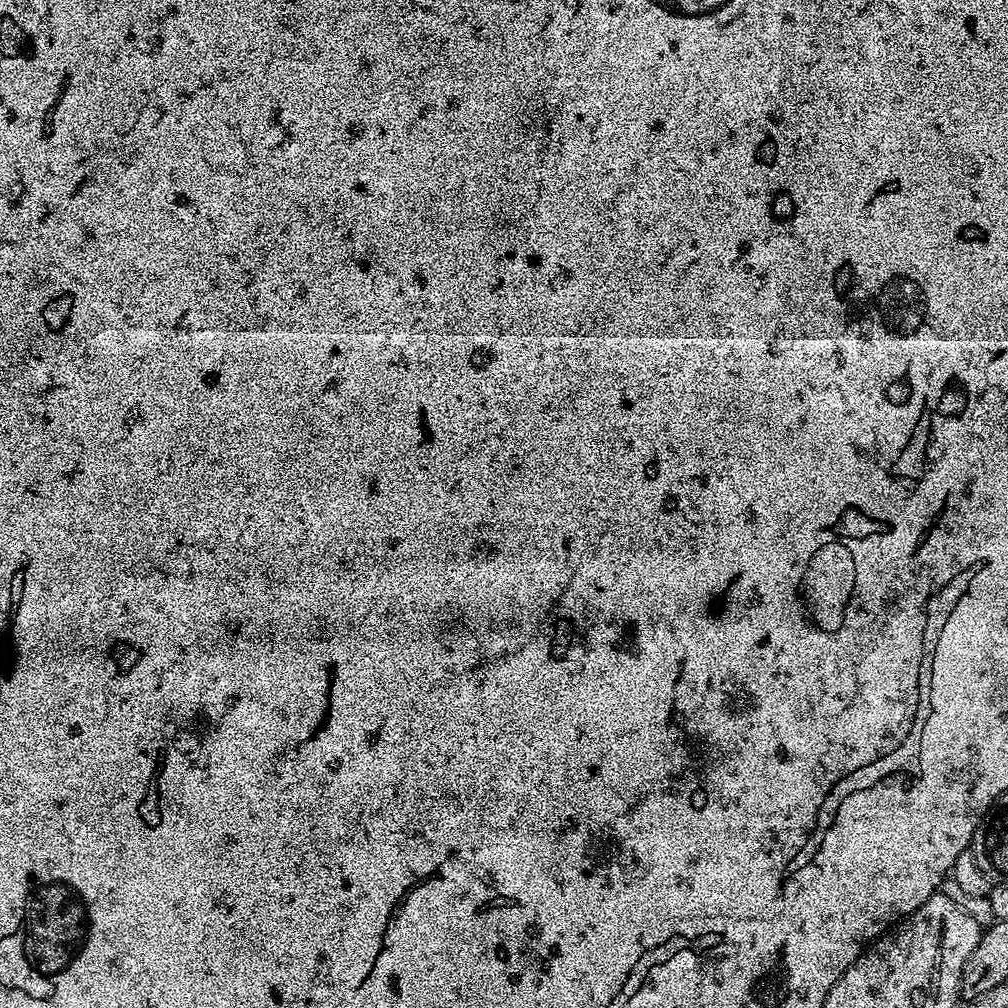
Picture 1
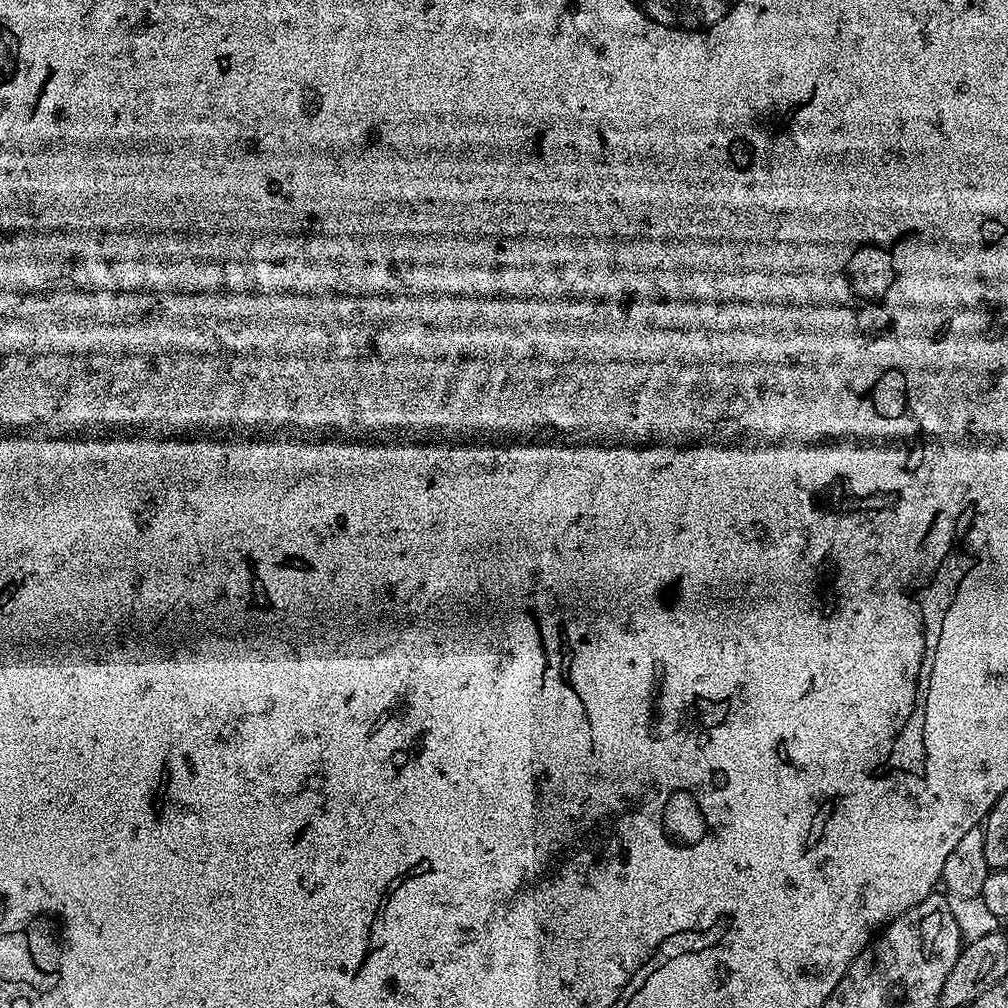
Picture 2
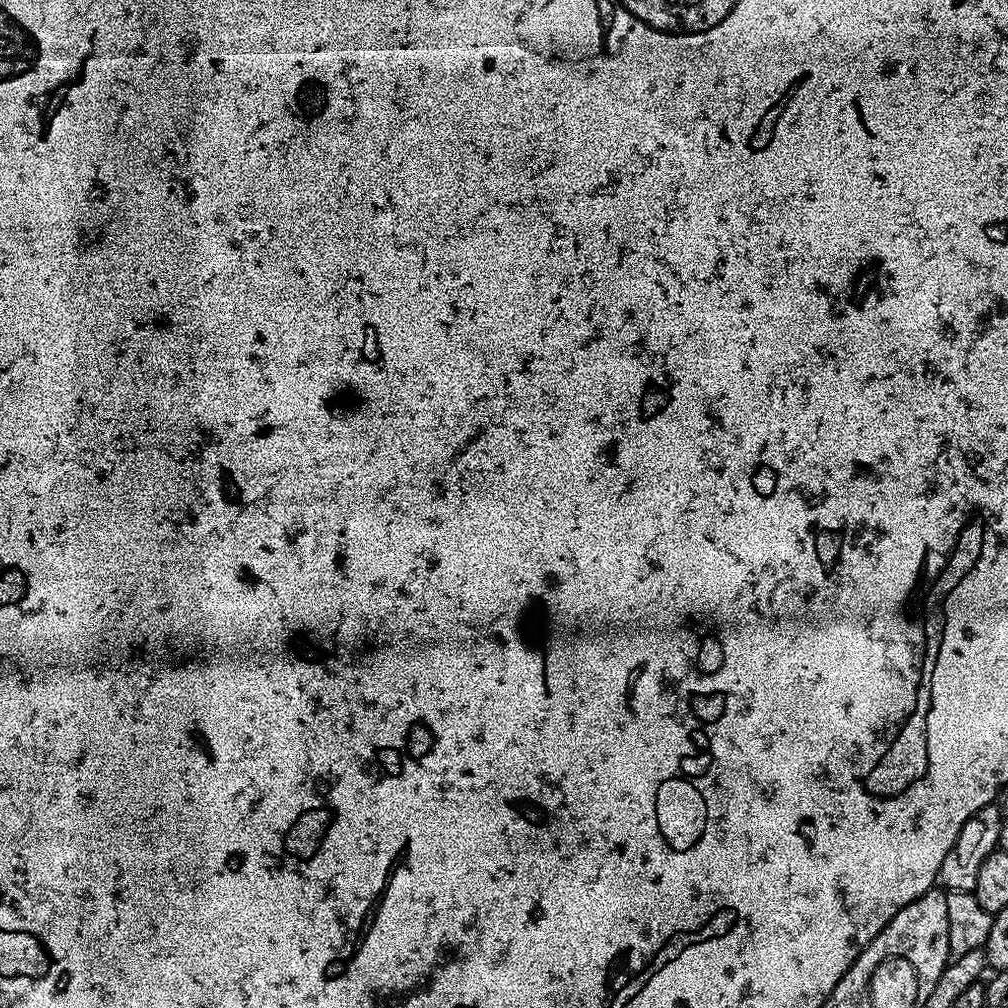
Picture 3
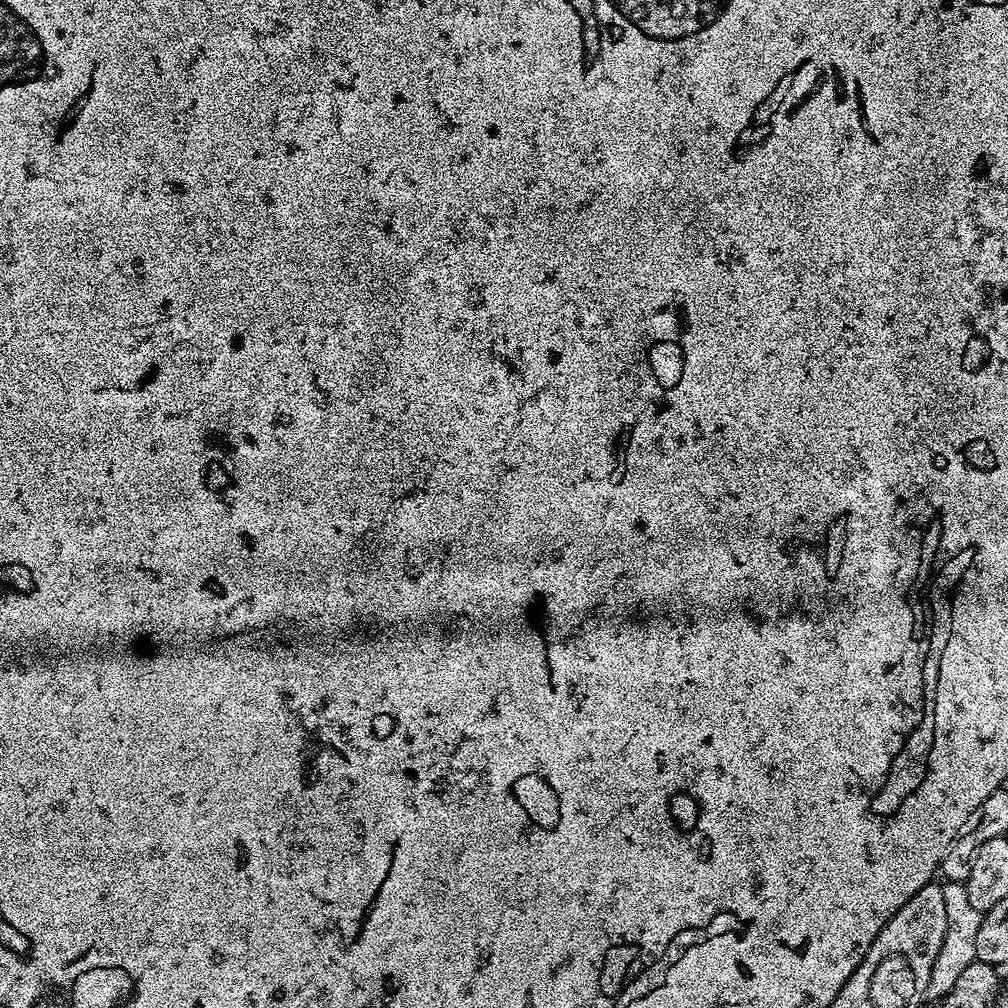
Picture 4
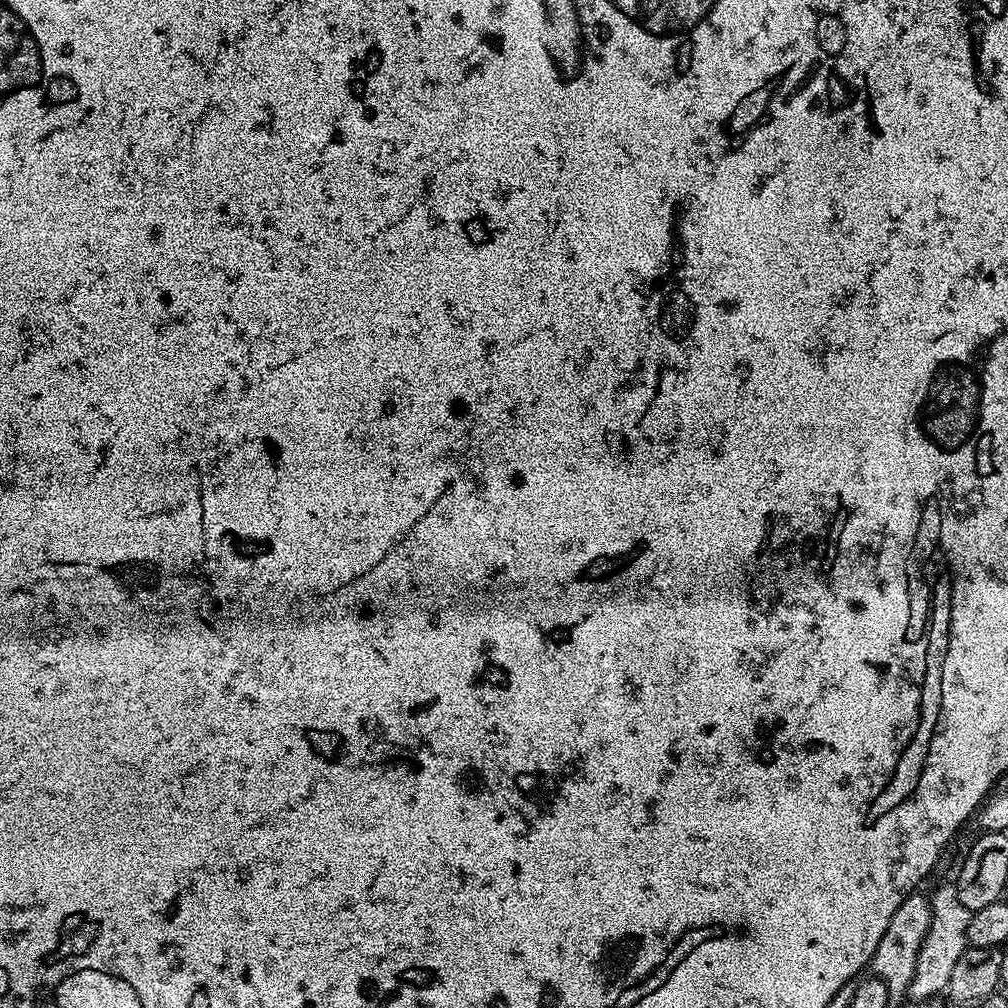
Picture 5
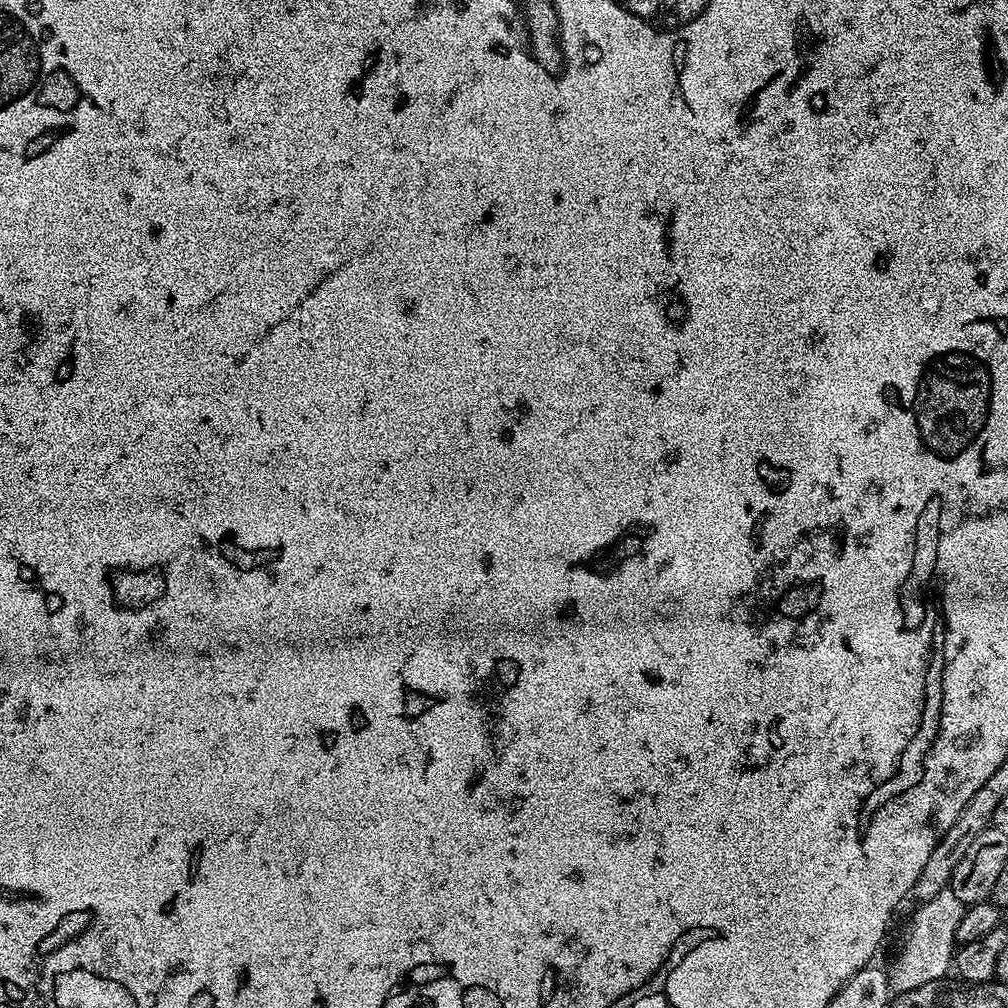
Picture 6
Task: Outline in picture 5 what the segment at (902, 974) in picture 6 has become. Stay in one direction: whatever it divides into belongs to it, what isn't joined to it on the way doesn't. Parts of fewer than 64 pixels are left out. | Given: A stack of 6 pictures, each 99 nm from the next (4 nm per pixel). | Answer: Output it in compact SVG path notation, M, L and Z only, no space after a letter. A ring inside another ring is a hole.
M955 883L942 885L931 895L932 916L930 930L919 948L918 962L915 963L914 978L907 995L914 1000L926 1000L947 989L955 963L968 947L970 939L969 918L971 912L959 901Z

